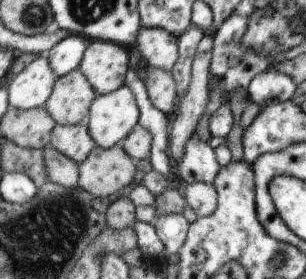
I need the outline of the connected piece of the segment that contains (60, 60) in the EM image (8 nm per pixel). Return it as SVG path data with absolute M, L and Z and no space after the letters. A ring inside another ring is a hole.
M65 34L49 51L51 67L59 78L81 65L81 53L85 53L88 41L76 34Z

